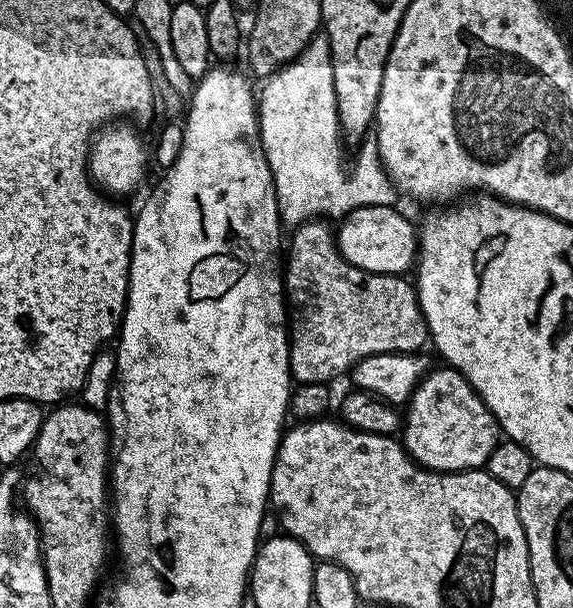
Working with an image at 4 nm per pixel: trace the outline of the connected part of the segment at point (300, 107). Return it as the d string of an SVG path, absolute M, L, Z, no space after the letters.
M316 35L310 39L305 49L288 65L282 65L276 73L268 76L265 85L259 89L259 124L261 126L261 146L275 183L277 210L286 226L296 227L314 219L344 218L345 214L361 205L398 204L399 190L381 165L380 157L361 157L353 169L353 178L345 181L345 157L341 154L343 134L337 118L337 96L333 78L333 56L329 38Z

